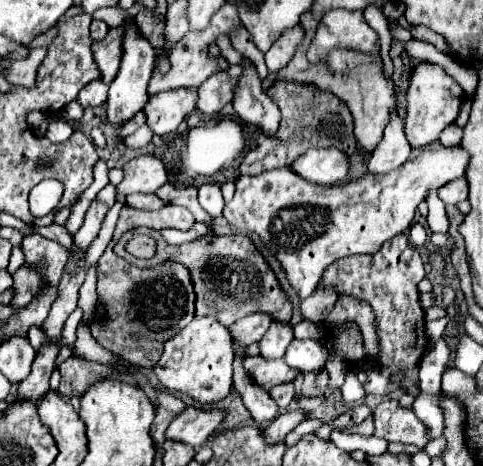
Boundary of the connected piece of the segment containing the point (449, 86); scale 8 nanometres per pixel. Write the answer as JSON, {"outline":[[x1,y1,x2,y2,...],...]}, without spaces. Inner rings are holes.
{"outline":[[420,62,410,80,410,90,408,90,408,104,406,104,406,138,412,148,422,148,430,142,436,142,440,132,452,124,458,116,458,108,464,100,464,92,460,84,442,70,438,64,430,62]]}

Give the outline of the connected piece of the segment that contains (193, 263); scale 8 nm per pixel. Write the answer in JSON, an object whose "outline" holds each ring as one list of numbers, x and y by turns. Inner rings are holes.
{"outline":[[138,227,122,235,114,247,114,252,118,257,123,258,128,255,125,252,125,245,130,242,134,232,136,234,146,234,156,240,156,256,152,260,140,260,134,258,134,266,138,268,148,268,148,266,158,266,162,262,180,262,190,268,192,272,192,282,196,288,196,316,216,316,224,326,232,326,238,318,244,318,252,312,266,312,272,316,276,322,288,322,292,318,292,302,288,300,286,292,282,290,276,274,272,272,270,264,264,260,264,256,258,252,254,242,248,236,242,234,232,234,232,236,220,236,216,238,214,234,186,242,180,246,168,244,158,230,150,230,146,227]]}

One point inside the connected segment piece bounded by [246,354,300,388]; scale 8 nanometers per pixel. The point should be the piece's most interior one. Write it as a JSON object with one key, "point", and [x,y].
{"point":[270,372]}

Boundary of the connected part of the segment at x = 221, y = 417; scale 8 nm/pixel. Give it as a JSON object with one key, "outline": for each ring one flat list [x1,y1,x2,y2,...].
{"outline":[[186,406,186,410,180,412,170,422,166,430,166,438,192,444,198,450,222,426,226,416,228,416,226,410,220,410,220,408,202,410,202,408]]}

